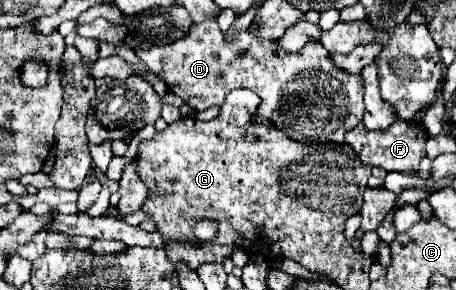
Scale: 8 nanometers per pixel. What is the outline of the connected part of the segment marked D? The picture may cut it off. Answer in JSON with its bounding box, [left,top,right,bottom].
[136,17,364,143]

